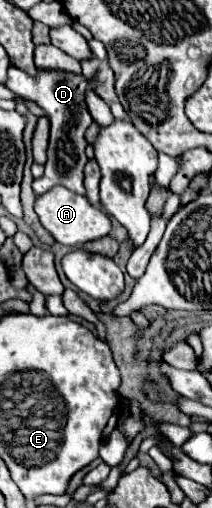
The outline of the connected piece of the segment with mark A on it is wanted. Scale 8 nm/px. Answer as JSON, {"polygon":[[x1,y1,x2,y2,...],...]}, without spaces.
{"polygon":[[54,186,46,194,38,196,36,204,34,204,34,210,36,210,42,226,54,236,56,242,60,242,64,246,82,246,90,240,104,238,110,232,110,218,106,216,106,212,92,206,86,200,86,196,74,194,74,192,66,190,64,186]]}

